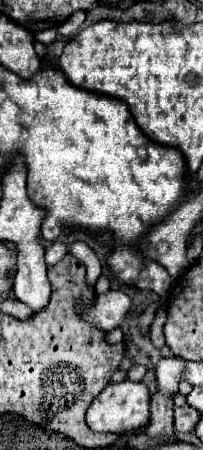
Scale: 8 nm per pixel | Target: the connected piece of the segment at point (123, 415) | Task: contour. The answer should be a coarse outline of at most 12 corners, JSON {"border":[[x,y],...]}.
{"border":[[142,382],[108,384],[88,406],[90,430],[124,434],[148,424]]}

